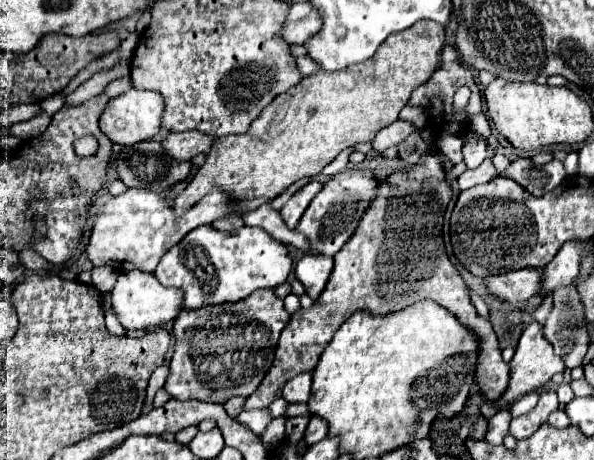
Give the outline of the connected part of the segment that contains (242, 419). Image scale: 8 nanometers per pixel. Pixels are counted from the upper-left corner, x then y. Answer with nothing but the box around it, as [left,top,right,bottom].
[234,408,274,436]

